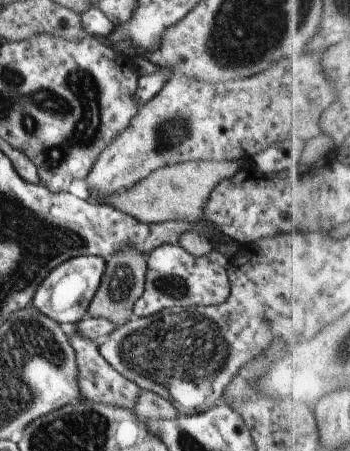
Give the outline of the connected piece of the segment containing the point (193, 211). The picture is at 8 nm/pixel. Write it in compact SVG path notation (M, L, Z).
M208 160L172 164L171 166L164 166L151 171L145 178L138 180L130 189L127 189L126 192L118 192L114 196L97 198L96 200L88 192L88 199L96 201L96 203L111 205L145 224L165 221L188 220L193 222L202 220L211 225L213 236L216 234L224 236L212 223L203 217L201 209L214 186L223 179L234 175L238 168L247 163L245 160L224 160L219 162Z

